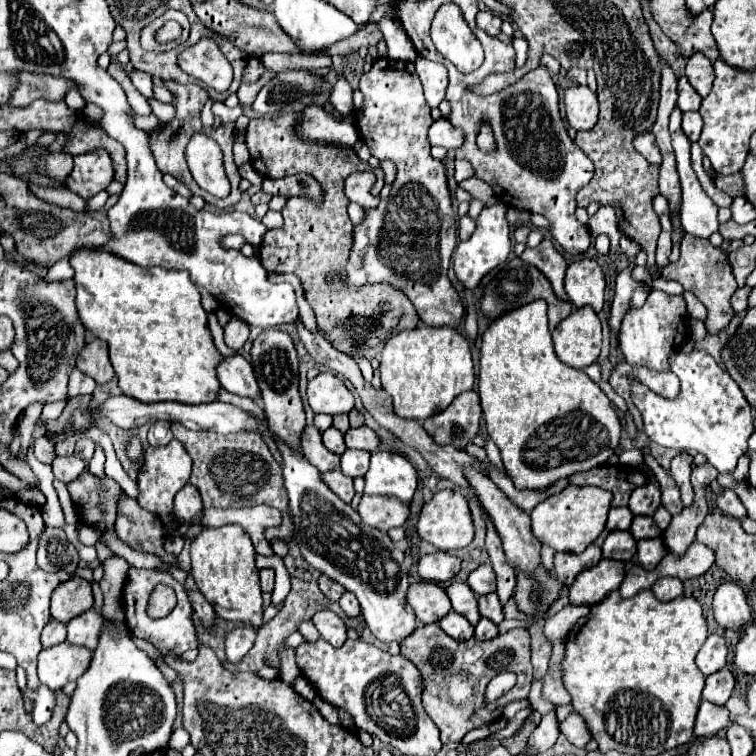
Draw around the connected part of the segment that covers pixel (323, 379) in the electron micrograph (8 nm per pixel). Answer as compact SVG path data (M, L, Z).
M321 372L317 378L309 380L307 388L309 406L315 414L347 414L353 410L355 400L353 394L347 390L343 380L333 376L331 372Z

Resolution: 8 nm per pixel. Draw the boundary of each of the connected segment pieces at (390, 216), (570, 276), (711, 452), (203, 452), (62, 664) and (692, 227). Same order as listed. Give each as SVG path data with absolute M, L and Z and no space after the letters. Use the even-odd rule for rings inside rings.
M379 58L371 72L365 72L359 82L359 90L363 92L363 104L355 112L355 122L359 130L359 138L369 146L369 152L379 160L393 160L397 164L397 178L393 182L393 190L387 198L379 202L377 208L365 210L365 218L361 224L353 228L353 248L343 272L327 274L327 280L333 282L341 276L347 286L365 286L365 284L389 284L399 288L409 296L423 324L427 326L451 326L457 328L463 318L463 304L447 276L451 254L457 244L457 222L453 212L453 200L447 186L445 162L431 156L431 144L427 140L427 130L433 124L429 114L429 104L423 96L421 80L415 72L413 62L401 62L391 58Z
M575 260L567 268L565 292L575 308L591 306L595 312L603 308L605 276L595 260Z
M693 348L691 352L673 351L669 364L681 385L681 394L673 400L653 394L647 386L635 380L631 382L631 398L643 416L645 434L659 446L705 454L707 462L713 464L721 474L731 474L737 466L737 460L749 450L747 440L753 434L753 410L749 402L735 380L705 350Z
M171 424L173 436L185 446L187 454L193 460L193 472L189 484L193 484L203 500L203 508L239 508L239 506L255 506L267 504L275 506L283 514L281 528L269 528L265 532L267 540L281 538L283 542L291 542L293 538L293 520L287 510L285 486L281 482L281 466L271 456L267 444L259 434L239 432L239 434L213 434L213 432L191 432L181 424Z
M61 642L39 652L39 680L51 690L61 690L67 682L87 672L91 652L85 646Z
M675 106L671 112L671 122L669 122L669 132L671 132L671 140L673 140L673 150L677 156L677 170L681 176L681 188L683 188L683 202L681 202L681 224L685 228L687 234L693 234L697 238L711 238L713 232L717 232L717 206L715 202L705 194L705 190L701 188L701 182L697 180L693 168L691 168L691 160L689 160L689 148L691 142L689 138L685 138L683 130L681 130L681 110Z

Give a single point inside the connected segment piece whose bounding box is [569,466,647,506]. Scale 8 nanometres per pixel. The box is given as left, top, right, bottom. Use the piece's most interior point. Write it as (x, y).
(622, 481)

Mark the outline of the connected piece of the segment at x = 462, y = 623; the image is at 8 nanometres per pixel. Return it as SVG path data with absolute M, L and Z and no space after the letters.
M449 612L441 622L439 626L443 628L445 634L449 634L451 638L457 638L457 640L469 640L473 636L473 626L457 612Z

